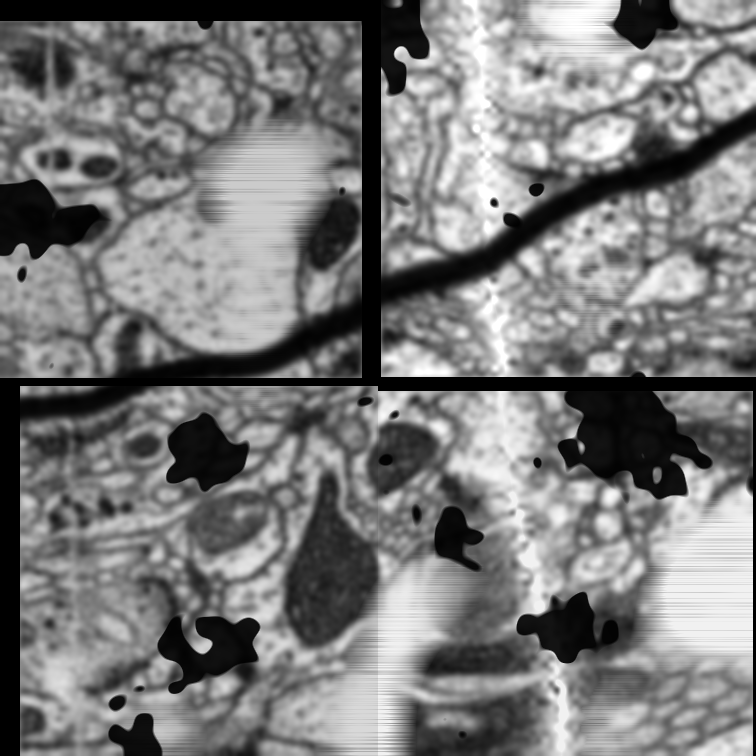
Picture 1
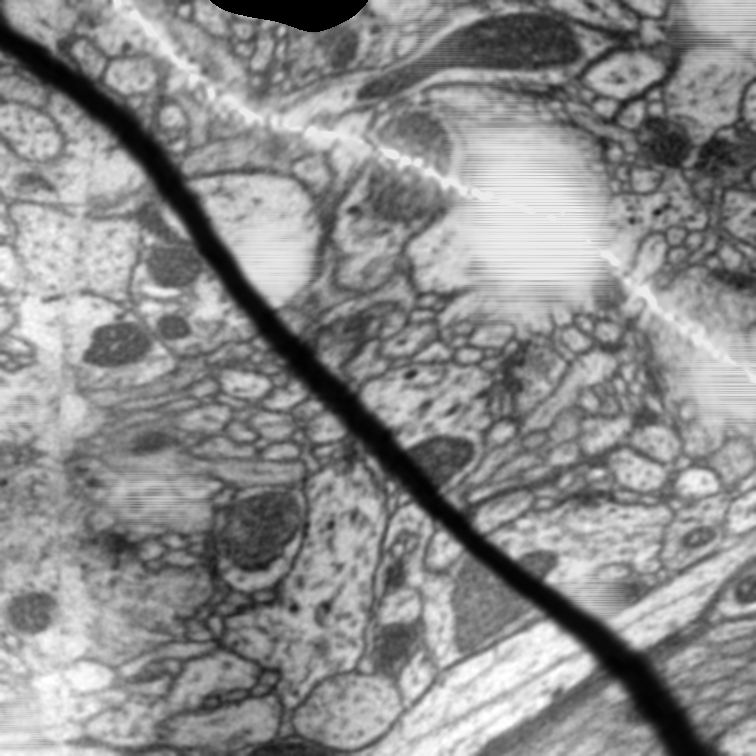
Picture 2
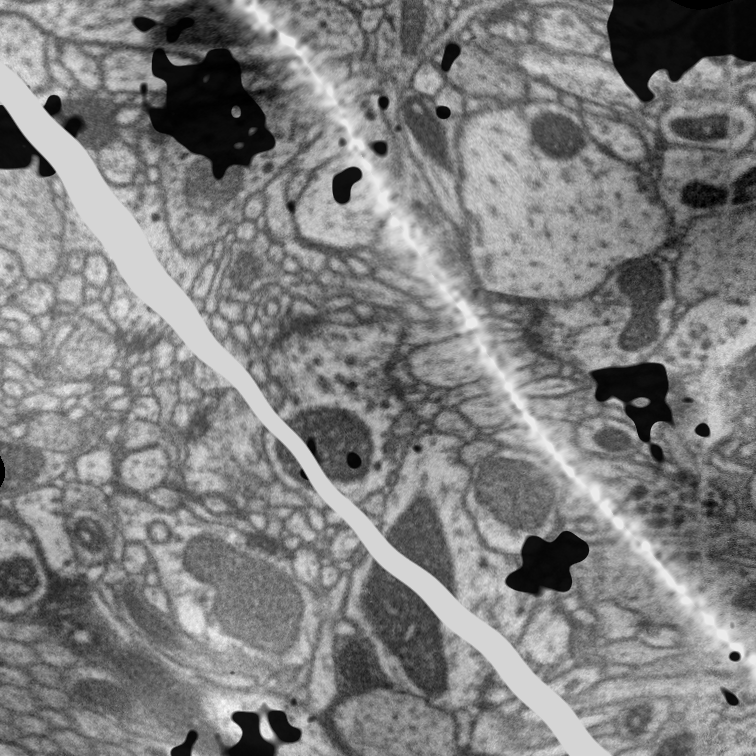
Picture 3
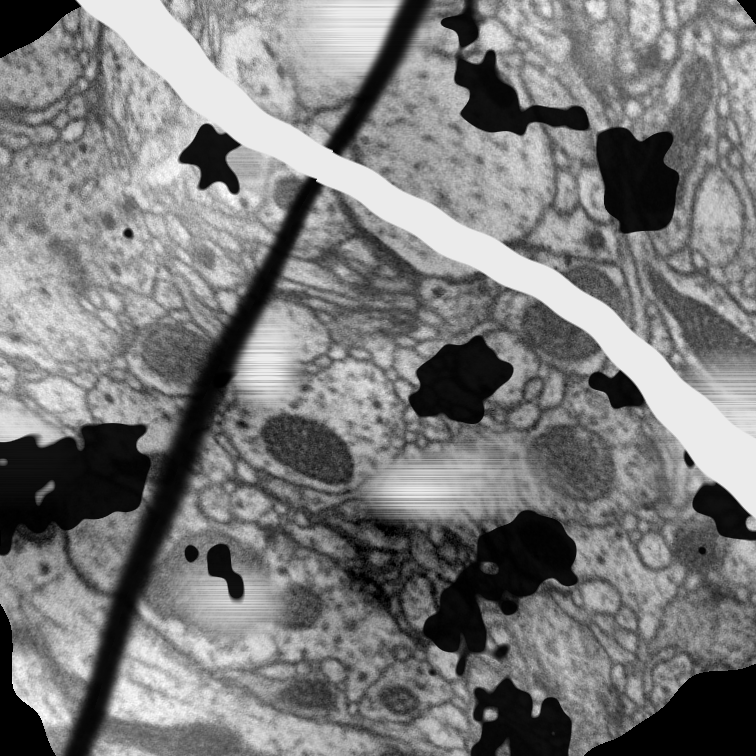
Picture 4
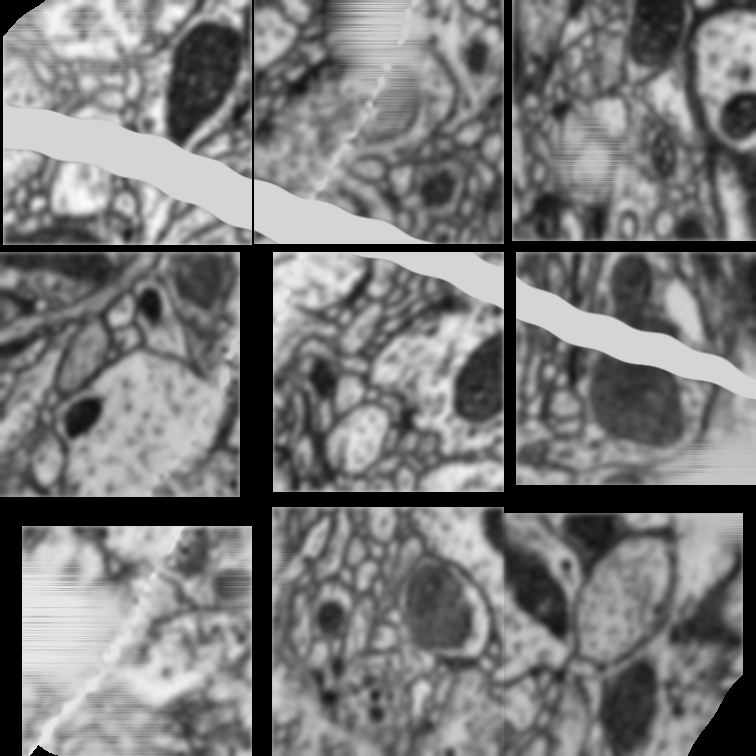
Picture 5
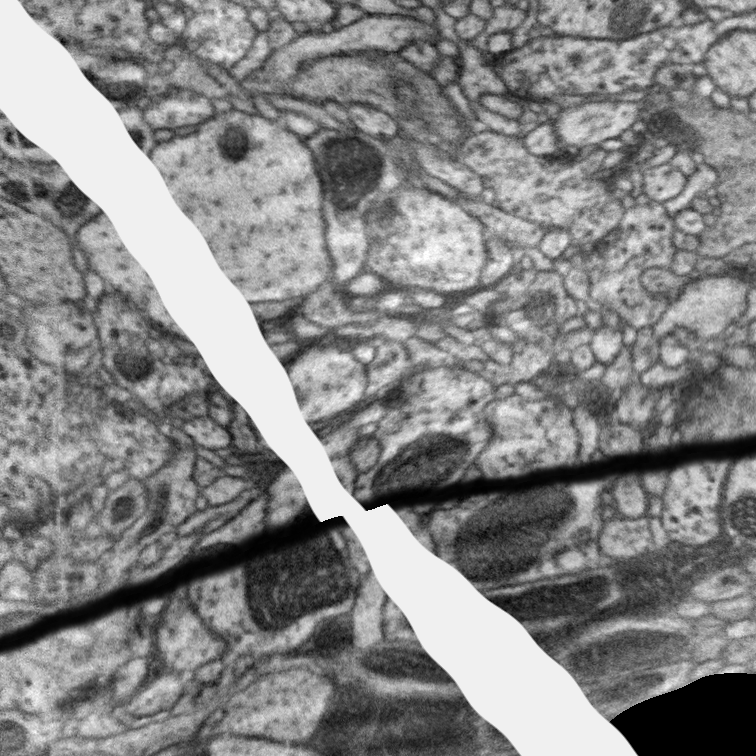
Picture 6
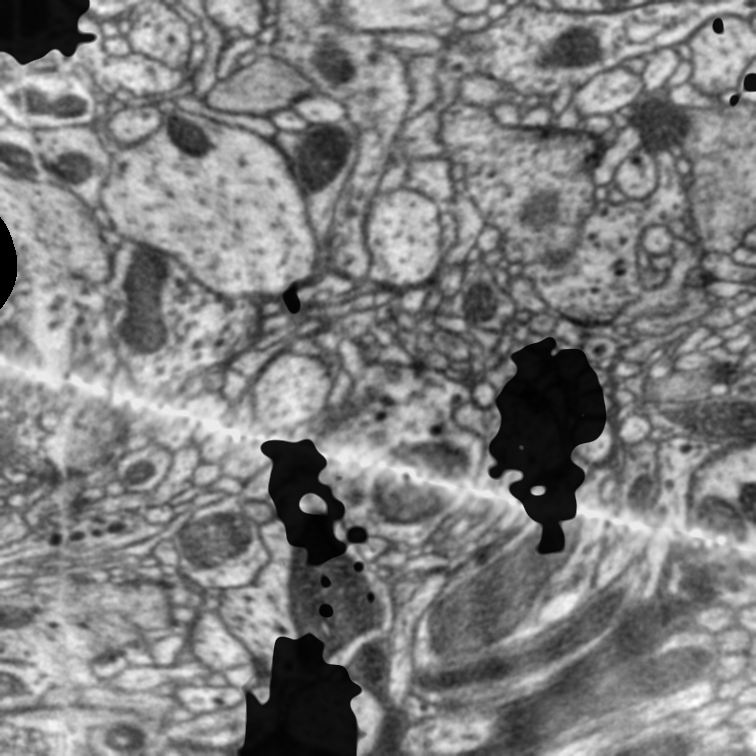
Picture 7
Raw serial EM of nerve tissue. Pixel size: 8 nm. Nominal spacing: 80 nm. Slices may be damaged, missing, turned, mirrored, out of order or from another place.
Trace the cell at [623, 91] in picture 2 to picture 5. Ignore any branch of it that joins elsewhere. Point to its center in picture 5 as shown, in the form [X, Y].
[274, 35]

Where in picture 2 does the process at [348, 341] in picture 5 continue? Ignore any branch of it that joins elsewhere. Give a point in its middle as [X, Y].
[411, 340]

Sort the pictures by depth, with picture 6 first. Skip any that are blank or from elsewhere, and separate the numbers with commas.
6, 1, 7, 3, 5, 4, 2

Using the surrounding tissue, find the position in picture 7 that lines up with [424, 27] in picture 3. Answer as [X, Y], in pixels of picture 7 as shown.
[313, 56]

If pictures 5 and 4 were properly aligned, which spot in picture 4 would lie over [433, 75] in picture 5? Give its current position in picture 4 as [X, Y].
[560, 504]

